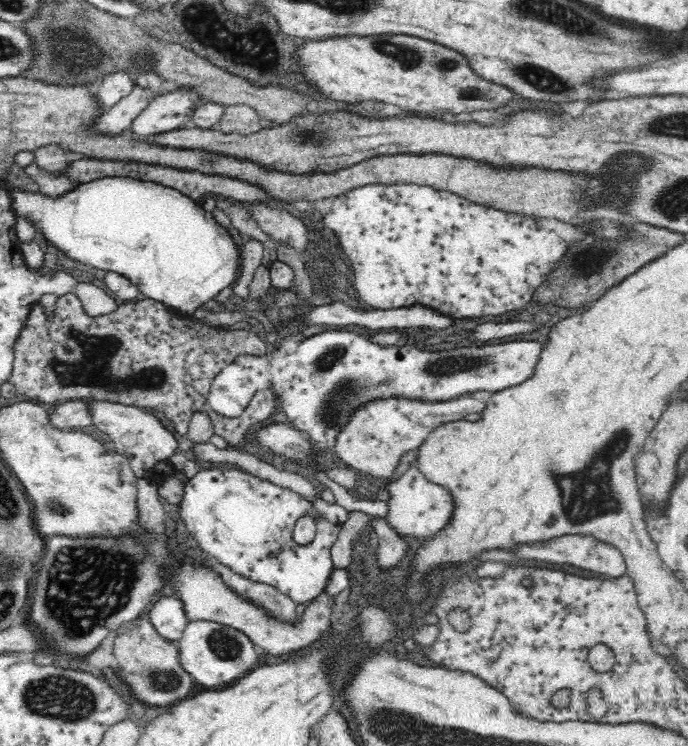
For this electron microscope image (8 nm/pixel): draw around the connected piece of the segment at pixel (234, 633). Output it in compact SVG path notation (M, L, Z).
M207 620L189 621L178 639L181 665L199 686L230 684L249 673L258 664L252 639L241 630Z

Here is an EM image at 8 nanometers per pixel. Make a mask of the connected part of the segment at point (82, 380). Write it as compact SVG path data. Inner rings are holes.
M70 293L57 297L52 310L46 310L38 302L30 307L24 326L13 344L13 367L6 381L16 386L20 394L50 404L95 399L126 406L154 408L162 412L182 436L187 434L191 414L205 411L211 418L215 434L224 437L231 446L244 446L249 442L253 426L272 418L277 411L274 393L270 389L258 391L240 416L225 418L211 408L207 400L208 392L213 380L230 358L246 353L265 355L269 350L269 344L258 331L218 329L191 317L181 316L162 303L150 299L123 303L112 314L106 311L104 314L92 315L86 312L79 298Z

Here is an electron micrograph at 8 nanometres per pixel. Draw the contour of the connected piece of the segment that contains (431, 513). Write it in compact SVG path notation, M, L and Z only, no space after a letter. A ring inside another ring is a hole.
M418 464L410 466L398 481L390 483L384 490L388 491L388 514L384 519L400 539L434 537L454 512L450 493L428 481L420 473Z

